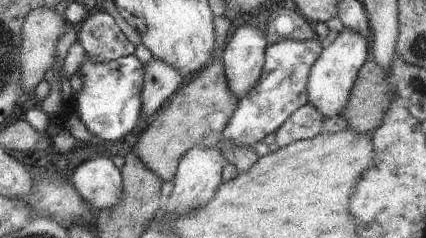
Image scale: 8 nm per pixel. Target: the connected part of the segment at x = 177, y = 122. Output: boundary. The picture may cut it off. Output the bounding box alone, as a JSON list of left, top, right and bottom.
[134,56,238,182]

